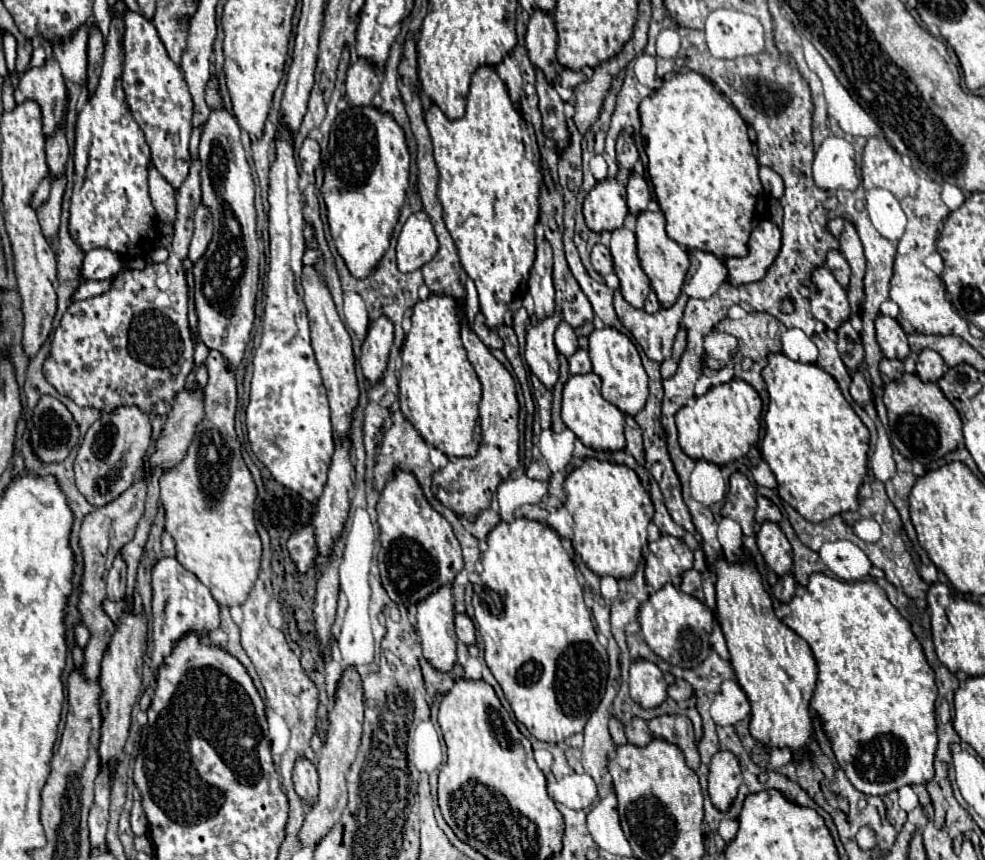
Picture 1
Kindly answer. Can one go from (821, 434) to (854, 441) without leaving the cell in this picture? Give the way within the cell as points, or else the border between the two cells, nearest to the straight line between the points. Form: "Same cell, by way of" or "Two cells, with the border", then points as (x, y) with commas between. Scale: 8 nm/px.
Same cell, by way of (842, 440)

